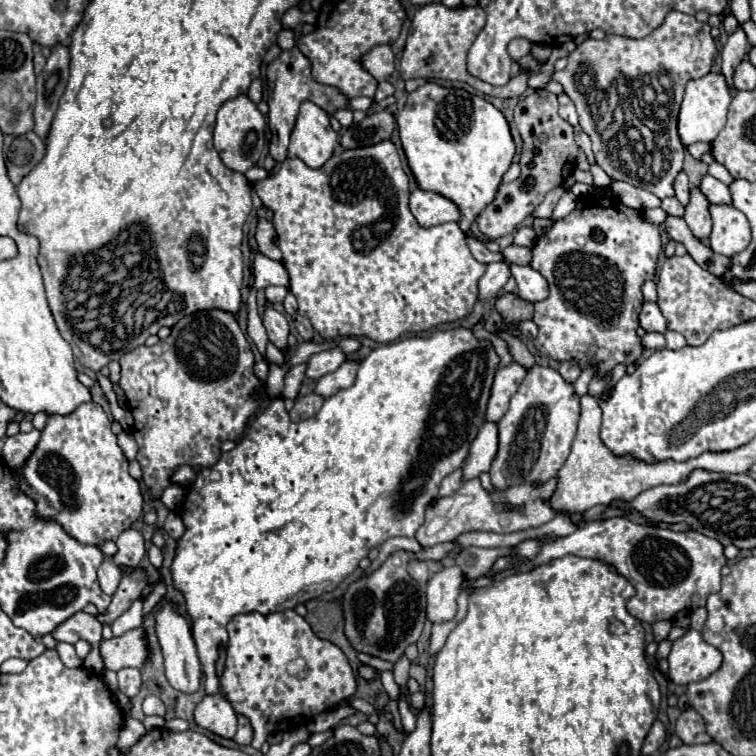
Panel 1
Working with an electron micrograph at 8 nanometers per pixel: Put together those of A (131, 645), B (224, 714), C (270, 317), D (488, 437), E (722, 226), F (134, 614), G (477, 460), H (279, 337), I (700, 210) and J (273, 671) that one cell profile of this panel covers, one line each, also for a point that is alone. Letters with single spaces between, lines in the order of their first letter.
A
B
C H
D G
E
F
I
J

